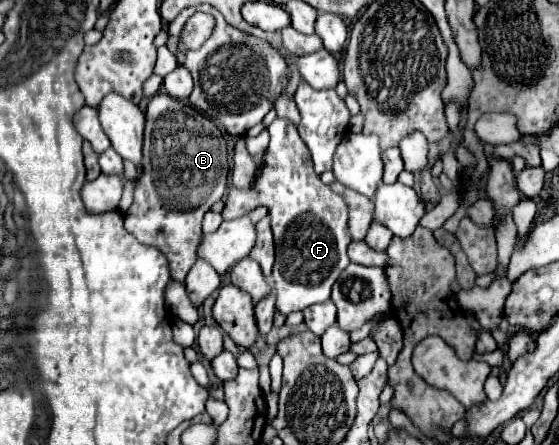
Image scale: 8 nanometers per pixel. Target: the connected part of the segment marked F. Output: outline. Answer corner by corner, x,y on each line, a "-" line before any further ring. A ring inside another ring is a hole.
278,117
270,123
268,131
270,145
266,149
264,167
256,175
256,183
248,191
230,187
222,217
236,219
252,207
268,207
276,243
276,263
272,271
278,295
276,309
282,315
290,315
330,299
332,285
350,263
346,247
352,241
352,235
348,231
346,199
320,181
320,175
312,169
312,157
308,157
308,147
300,139
298,129
288,119

